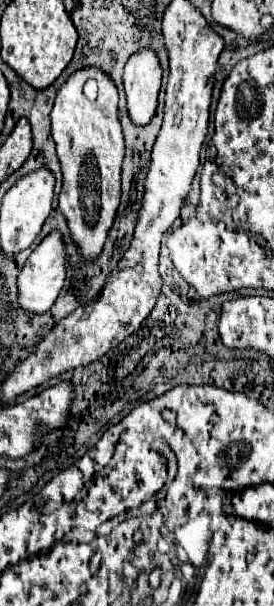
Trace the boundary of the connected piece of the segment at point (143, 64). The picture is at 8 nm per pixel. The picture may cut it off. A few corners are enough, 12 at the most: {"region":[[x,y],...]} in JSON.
{"region":[[153,51],[123,71],[129,119],[145,127],[155,117],[161,65]]}

